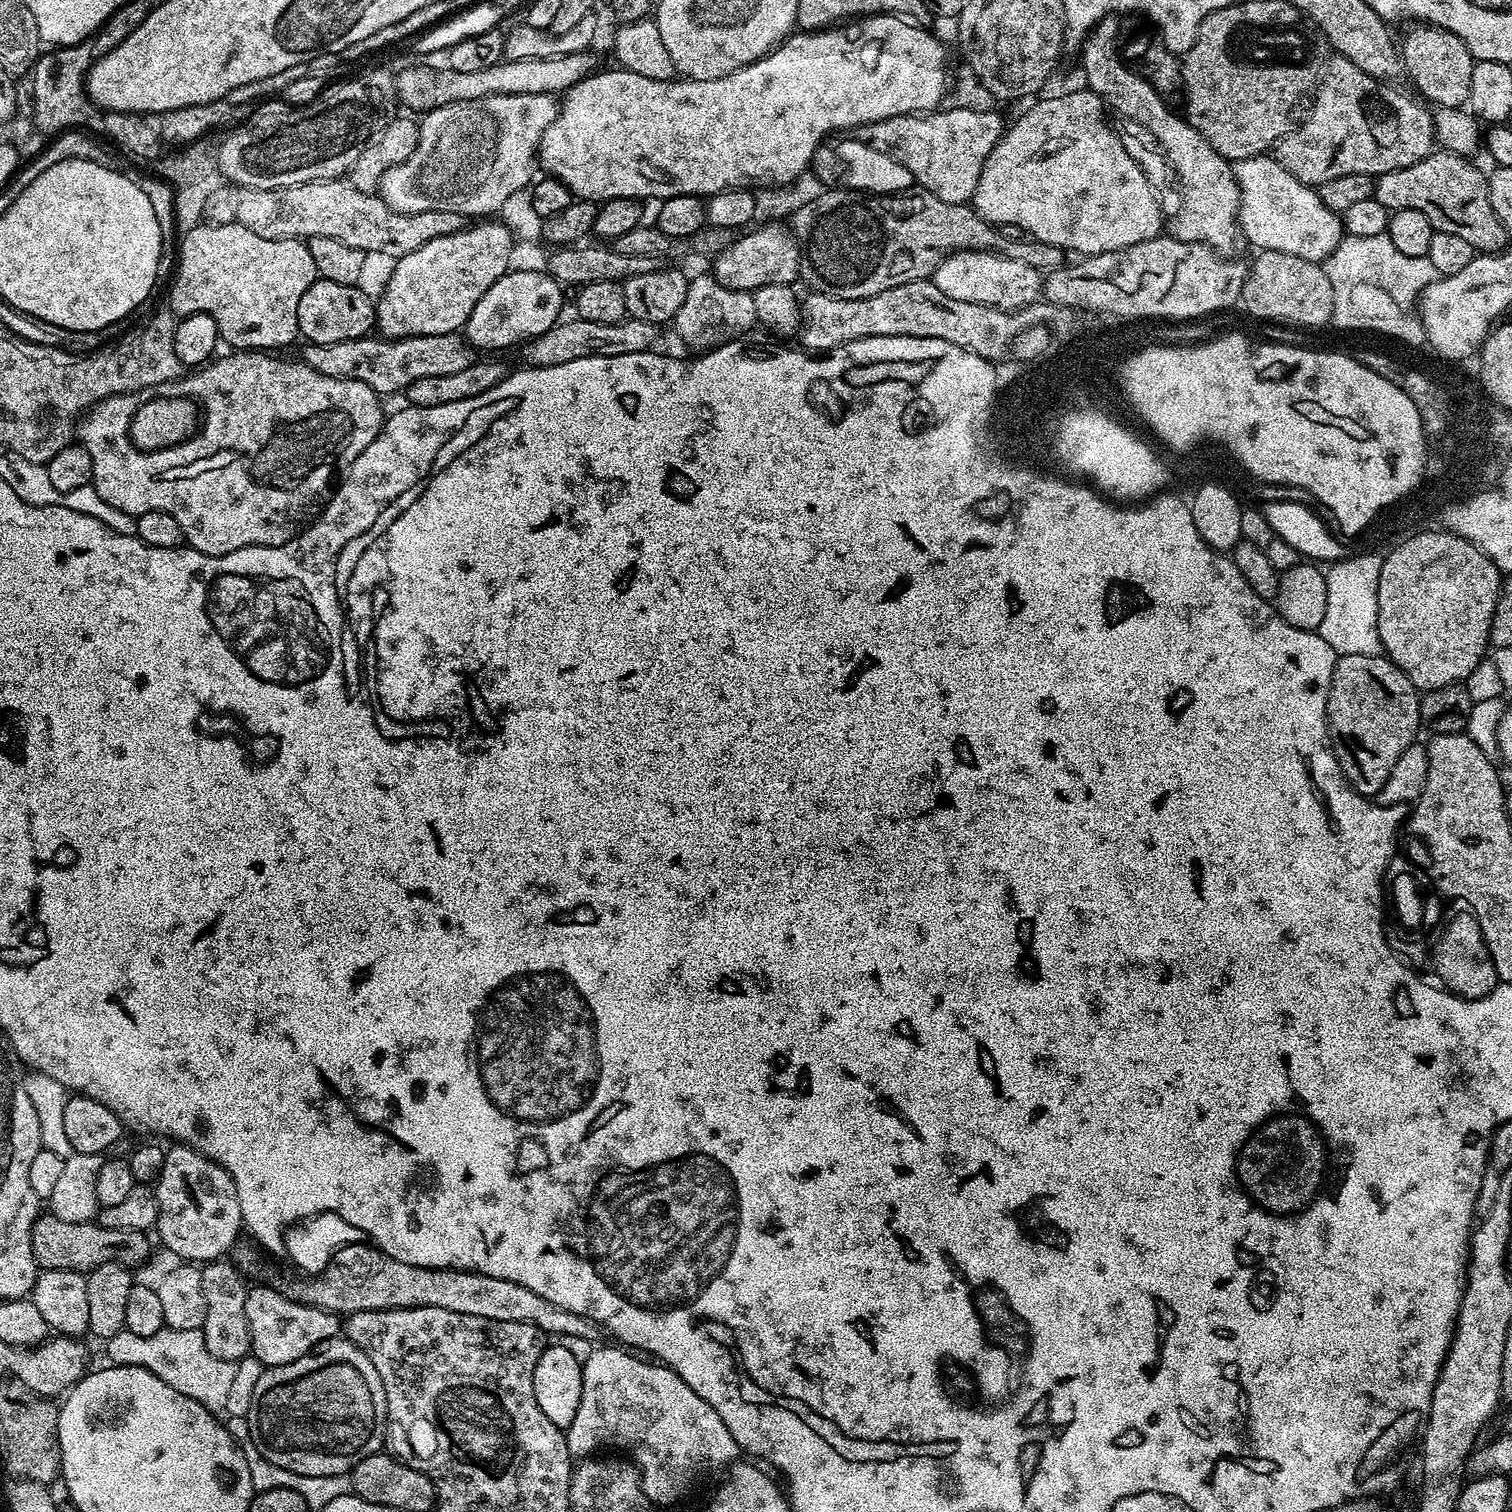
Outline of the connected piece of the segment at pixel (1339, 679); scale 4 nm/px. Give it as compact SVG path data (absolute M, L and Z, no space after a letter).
M1346 654L1336 657L1328 691L1328 738L1344 777L1358 795L1379 797L1382 786L1386 786L1386 778L1390 778L1390 770L1394 770L1394 762L1398 762L1398 758L1402 758L1402 750L1406 750L1406 746L1417 739L1416 731L1422 728L1420 697L1421 693L1412 685L1408 675L1383 654Z

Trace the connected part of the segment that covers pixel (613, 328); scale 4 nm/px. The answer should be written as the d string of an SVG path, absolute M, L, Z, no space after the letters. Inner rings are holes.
M579 318L557 322L553 328L542 334L525 339L519 345L518 353L525 365L533 368L558 366L562 362L593 360L596 356L617 356L618 354L638 354L647 352L656 340L657 325L625 318L618 322L590 322ZM565 323L565 324L564 324Z

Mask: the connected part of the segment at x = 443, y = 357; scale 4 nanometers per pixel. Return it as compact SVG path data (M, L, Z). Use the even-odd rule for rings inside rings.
M455 332L437 336L407 336L397 340L369 334L357 340L329 344L305 343L303 347L303 363L318 370L318 374L366 382L366 386L384 398L399 388L400 391L407 390L414 382L418 382L418 378L442 378L442 374L458 374L458 370L466 370L466 366L475 364L478 359L477 349L463 335Z

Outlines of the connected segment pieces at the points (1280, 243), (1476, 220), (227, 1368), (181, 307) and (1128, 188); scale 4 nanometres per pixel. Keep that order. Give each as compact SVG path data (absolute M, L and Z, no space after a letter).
M1265 154L1235 161L1234 171L1240 187L1240 226L1244 229L1245 241L1253 244L1253 249L1294 254L1298 258L1323 262L1345 237L1341 217L1324 205L1319 191L1294 178L1294 174L1287 172L1276 161L1275 155Z
M1434 150L1422 162L1384 172L1374 180L1374 199L1389 210L1422 210L1433 229L1466 238L1477 253L1500 252L1509 247L1510 234L1488 201L1488 181L1466 156Z
M166 1326L157 1334L150 1334L149 1337L133 1334L124 1329L105 1341L104 1348L109 1358L107 1361L111 1365L136 1365L148 1369L156 1377L162 1378L168 1386L186 1394L187 1397L194 1398L212 1413L225 1411L236 1364L233 1361L214 1358L210 1354L210 1350L206 1347L203 1329L174 1330Z
M200 222L197 228L185 234L184 241L179 241L178 259L170 280L172 293L168 296L167 307L177 317L199 312L210 314L210 318L218 322L218 334L225 345L229 344L229 349L280 350L276 348L284 348L298 340L298 302L302 302L302 294L306 294L317 279L314 258L310 258L310 250L303 239L258 238L254 230L246 230L246 226L235 222Z
M1083 90L1084 92L1068 92L1065 96L1052 96L1049 100L1037 99L1033 108L1028 108L1016 121L1007 125L1006 131L1000 137L999 142L994 146L994 150L990 150L990 154L986 158L986 162L982 166L982 174L978 178L978 186L976 193L972 195L971 203L976 209L976 213L982 217L987 224L993 226L1006 226L1009 224L1012 228L1021 228L1021 233L1027 234L1031 239L1041 240L1050 246L1054 246L1058 250L1069 248L1072 252L1080 252L1081 257L1097 256L1098 254L1106 254L1114 250L1122 250L1126 246L1134 246L1138 242L1146 242L1150 238L1161 235L1163 226L1166 224L1166 216L1160 213L1160 204L1156 201L1156 192L1152 189L1152 184L1148 181L1146 173L1140 169L1140 164L1134 157L1128 153L1128 148L1112 133L1110 125L1104 121L1104 112L1106 113L1106 105L1100 99L1098 94L1094 94L1091 90Z

